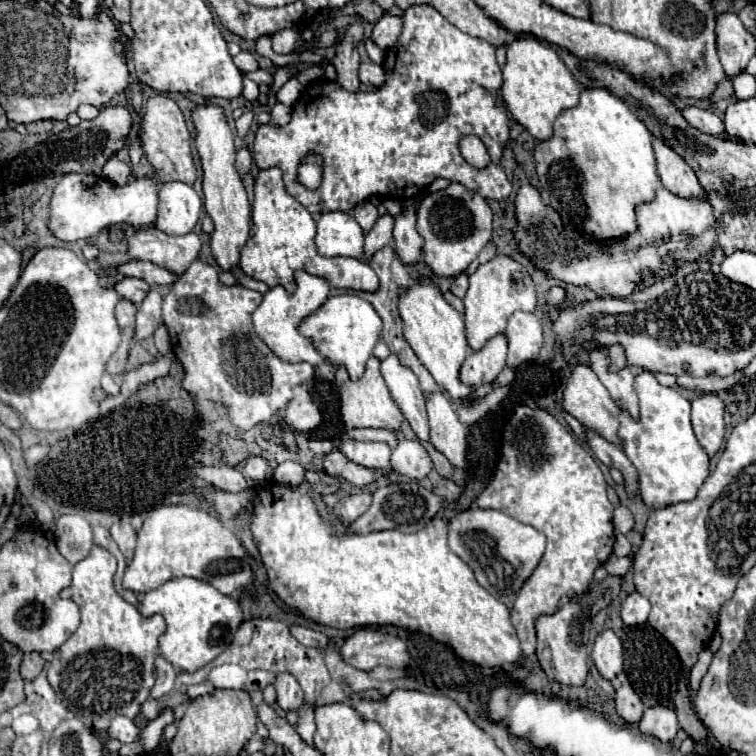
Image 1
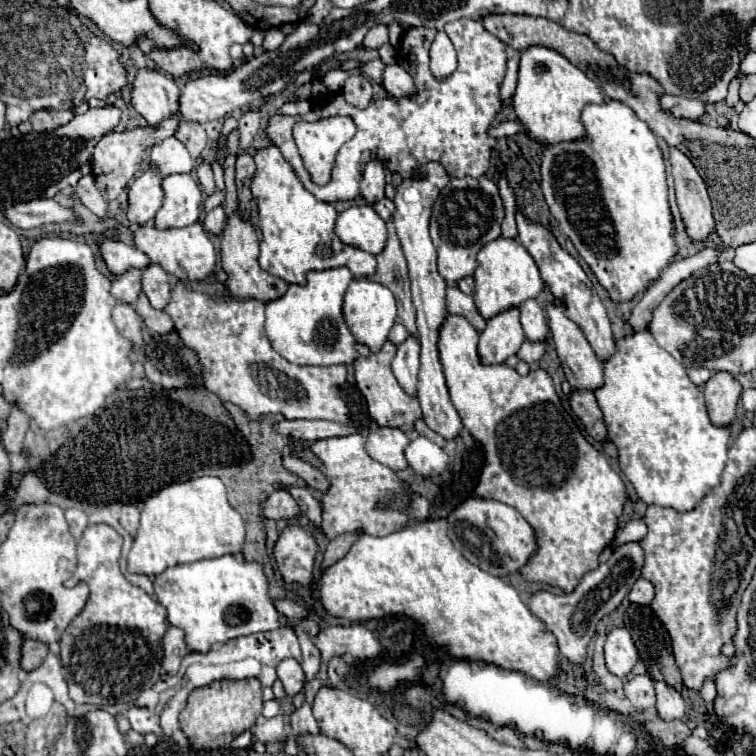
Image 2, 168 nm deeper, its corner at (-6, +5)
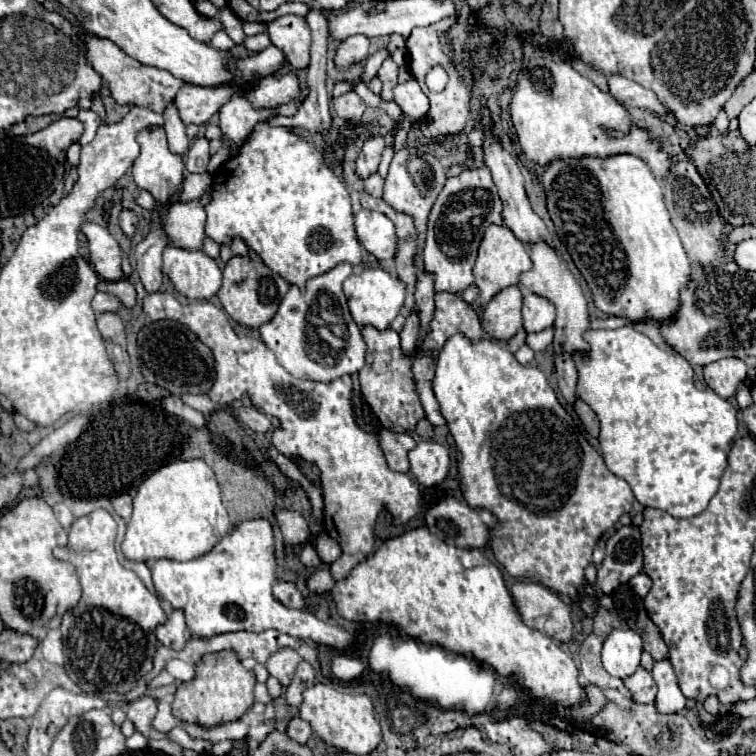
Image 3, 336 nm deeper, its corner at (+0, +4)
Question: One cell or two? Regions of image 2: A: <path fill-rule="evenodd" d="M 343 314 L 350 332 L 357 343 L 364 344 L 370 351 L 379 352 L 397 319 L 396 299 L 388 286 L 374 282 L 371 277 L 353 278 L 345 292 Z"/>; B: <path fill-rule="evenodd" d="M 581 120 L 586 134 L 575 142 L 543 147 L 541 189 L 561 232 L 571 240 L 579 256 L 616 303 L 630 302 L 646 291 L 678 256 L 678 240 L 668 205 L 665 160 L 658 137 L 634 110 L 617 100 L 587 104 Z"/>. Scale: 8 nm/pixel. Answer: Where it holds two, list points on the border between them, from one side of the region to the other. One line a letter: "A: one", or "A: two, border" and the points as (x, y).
A: one
B: one

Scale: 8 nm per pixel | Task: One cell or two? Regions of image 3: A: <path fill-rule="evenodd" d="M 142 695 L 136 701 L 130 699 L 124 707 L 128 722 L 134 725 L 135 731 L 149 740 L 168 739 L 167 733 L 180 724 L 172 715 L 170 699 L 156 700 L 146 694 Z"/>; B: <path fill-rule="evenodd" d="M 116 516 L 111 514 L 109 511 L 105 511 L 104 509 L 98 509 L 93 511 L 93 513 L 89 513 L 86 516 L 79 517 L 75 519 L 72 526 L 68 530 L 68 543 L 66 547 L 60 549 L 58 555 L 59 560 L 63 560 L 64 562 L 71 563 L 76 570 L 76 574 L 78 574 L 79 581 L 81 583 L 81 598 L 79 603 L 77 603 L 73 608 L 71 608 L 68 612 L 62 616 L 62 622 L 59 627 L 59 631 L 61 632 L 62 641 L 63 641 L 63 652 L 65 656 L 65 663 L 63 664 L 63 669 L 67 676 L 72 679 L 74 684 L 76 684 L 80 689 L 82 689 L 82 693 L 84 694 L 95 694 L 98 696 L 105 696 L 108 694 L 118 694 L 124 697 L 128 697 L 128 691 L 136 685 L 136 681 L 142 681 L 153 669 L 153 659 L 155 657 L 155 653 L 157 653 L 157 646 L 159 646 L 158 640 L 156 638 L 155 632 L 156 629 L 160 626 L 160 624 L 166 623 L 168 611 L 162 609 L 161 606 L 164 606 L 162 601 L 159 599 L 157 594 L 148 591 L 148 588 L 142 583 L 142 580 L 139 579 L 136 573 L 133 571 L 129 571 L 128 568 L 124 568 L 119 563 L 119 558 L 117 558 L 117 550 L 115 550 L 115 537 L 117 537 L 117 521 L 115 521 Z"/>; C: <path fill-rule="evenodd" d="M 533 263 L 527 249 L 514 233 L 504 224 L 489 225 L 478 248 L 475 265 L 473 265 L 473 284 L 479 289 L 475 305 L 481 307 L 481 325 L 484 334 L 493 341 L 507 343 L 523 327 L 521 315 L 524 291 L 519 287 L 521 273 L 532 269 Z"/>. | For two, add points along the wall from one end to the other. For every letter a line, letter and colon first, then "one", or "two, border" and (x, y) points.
A: two, border (157, 700), (152, 723), (156, 729), (166, 734)
B: one
C: two, border (518, 286), (512, 284), (502, 288), (483, 308)

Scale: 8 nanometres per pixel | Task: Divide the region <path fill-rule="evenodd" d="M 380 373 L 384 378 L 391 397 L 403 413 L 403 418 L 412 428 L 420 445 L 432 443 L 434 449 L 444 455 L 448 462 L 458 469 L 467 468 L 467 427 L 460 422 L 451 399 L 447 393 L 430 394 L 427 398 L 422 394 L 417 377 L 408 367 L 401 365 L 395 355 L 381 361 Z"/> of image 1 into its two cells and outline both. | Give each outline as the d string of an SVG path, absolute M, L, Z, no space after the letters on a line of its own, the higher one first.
M395 355L381 361L380 373L391 397L402 411L404 420L412 428L420 445L431 443L425 397L420 390L417 377L408 367L401 365Z
M447 393L425 398L431 443L458 469L467 468L467 427L460 422Z

